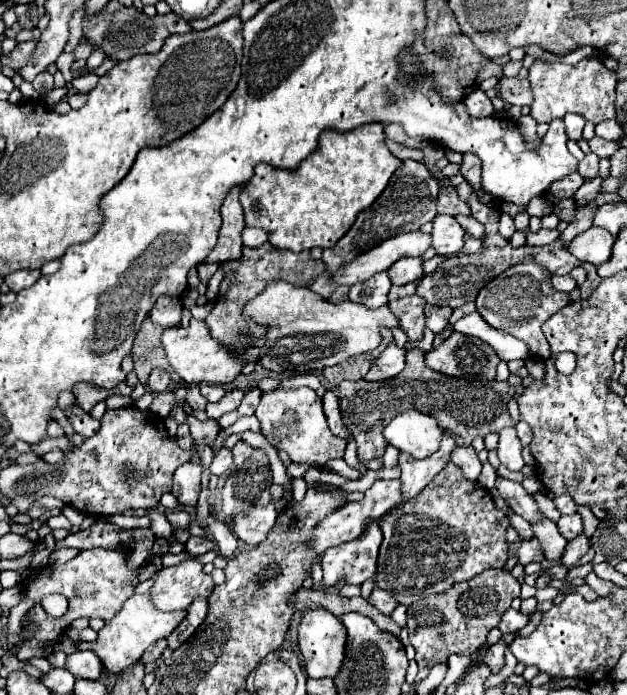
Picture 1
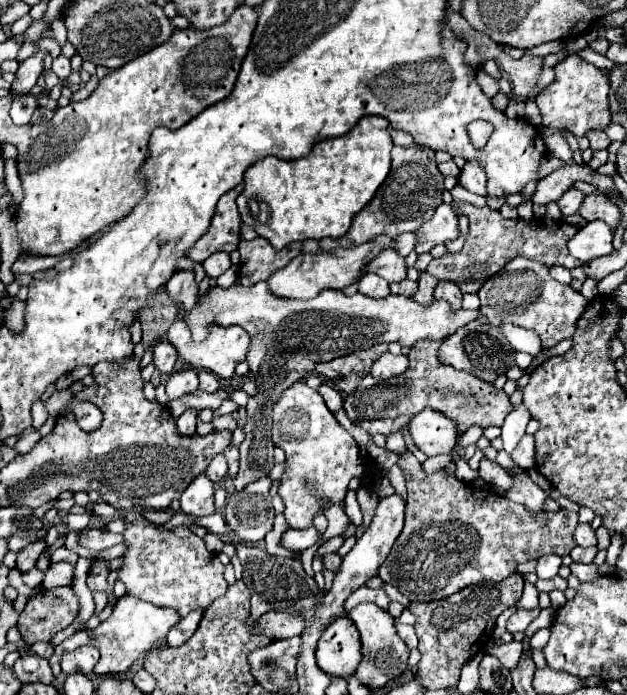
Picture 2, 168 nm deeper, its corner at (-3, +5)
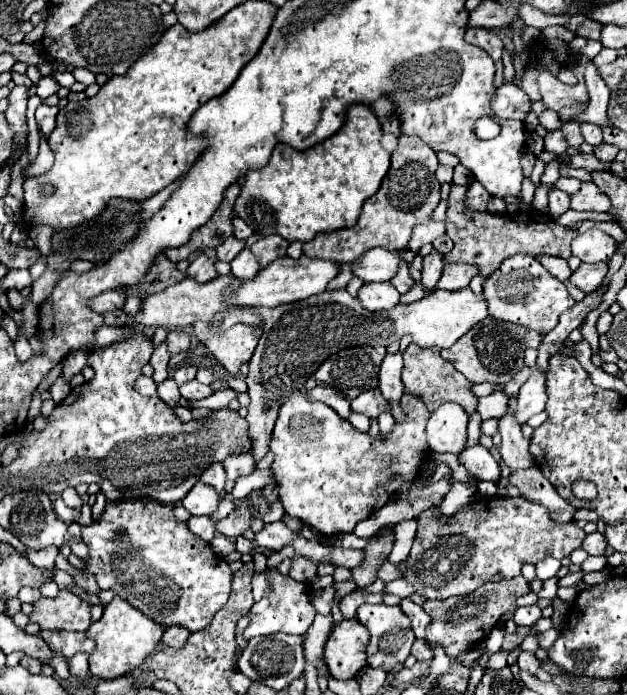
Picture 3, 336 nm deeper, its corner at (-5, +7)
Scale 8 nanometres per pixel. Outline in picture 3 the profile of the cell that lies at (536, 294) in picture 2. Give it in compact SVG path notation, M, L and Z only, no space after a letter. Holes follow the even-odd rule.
M514 255L506 259L490 277L486 277L484 297L488 297L488 309L494 319L510 321L542 335L552 331L558 325L558 317L576 303L566 285L552 277L532 255Z

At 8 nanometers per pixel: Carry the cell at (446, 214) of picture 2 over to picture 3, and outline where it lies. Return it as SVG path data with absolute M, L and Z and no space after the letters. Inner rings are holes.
M428 221L428 223L424 223L424 225L416 225L414 229L412 229L412 239L410 239L410 243L408 243L408 249L410 251L414 251L414 253L418 253L418 249L422 247L422 245L426 245L426 243L432 243L436 237L440 237L440 235L444 235L444 223L442 221Z

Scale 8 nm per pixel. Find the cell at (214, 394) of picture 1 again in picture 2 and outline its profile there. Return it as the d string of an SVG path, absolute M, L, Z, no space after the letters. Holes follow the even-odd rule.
M200 371L198 373L198 379L200 379L200 389L202 391L208 391L208 393L214 393L220 389L220 383L218 383L218 377L214 377L212 373L208 371Z

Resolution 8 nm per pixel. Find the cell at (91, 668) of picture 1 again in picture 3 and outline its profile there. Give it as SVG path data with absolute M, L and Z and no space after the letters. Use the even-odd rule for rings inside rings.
M40 631L40 637L50 645L52 651L64 653L66 659L70 659L78 651L92 653L92 649L96 647L94 641L86 637L86 633L74 633L74 631Z

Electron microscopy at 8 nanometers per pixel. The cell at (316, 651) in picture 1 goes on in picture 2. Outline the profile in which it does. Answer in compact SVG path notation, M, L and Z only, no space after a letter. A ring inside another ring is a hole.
M340 615L324 627L316 647L316 663L324 673L348 679L354 675L360 659L358 629L346 615Z

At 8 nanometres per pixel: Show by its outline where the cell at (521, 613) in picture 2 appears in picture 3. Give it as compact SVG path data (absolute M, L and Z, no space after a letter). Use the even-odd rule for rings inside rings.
M538 605L530 607L520 607L514 611L514 623L516 625L534 625L542 617L542 611Z

